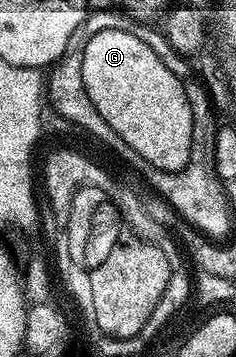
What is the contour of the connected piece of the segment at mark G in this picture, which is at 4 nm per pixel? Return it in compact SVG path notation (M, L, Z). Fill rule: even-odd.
M105 29L103 32L87 37L83 44L81 74L84 78L85 90L89 93L92 104L97 107L97 114L101 114L105 121L121 135L126 145L135 149L157 169L170 172L182 170L190 161L193 132L193 113L190 112L184 80L169 72L161 57L133 33L122 32L121 29Z

